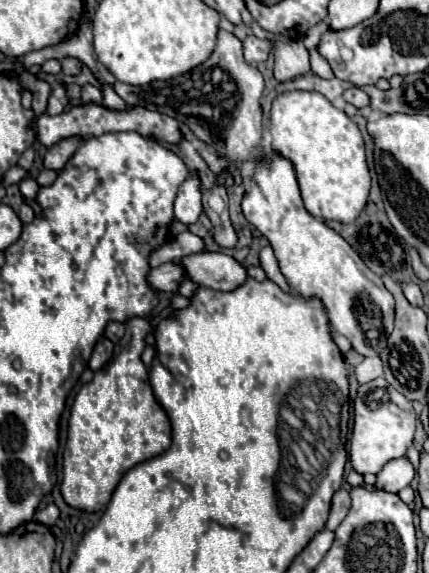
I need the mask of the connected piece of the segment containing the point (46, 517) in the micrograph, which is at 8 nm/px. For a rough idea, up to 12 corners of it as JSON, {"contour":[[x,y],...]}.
{"contour":[[51,503],[36,511],[34,521],[53,527],[60,514]]}

